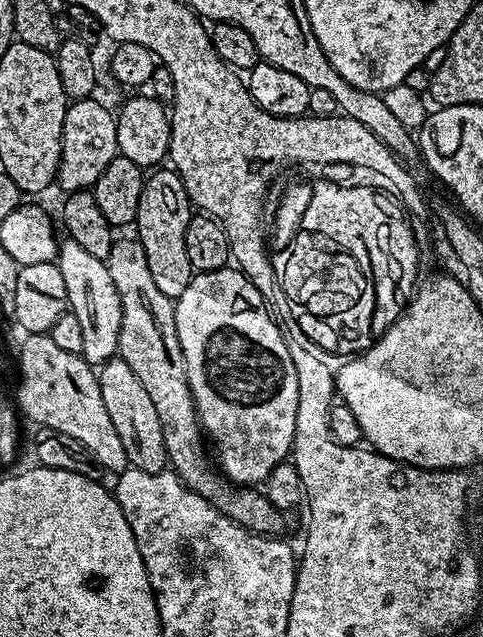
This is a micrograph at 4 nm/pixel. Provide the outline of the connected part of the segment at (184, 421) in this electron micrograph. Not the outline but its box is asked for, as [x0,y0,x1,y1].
[108,237,283,534]

